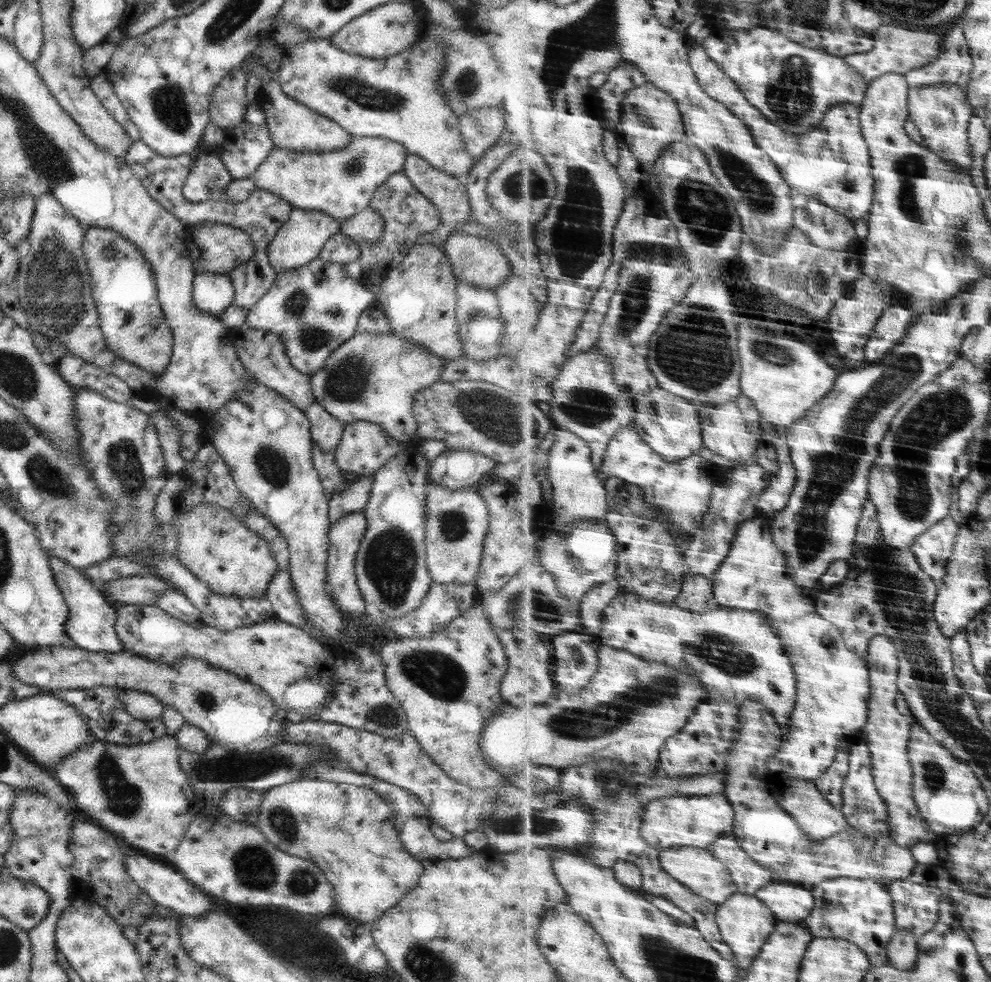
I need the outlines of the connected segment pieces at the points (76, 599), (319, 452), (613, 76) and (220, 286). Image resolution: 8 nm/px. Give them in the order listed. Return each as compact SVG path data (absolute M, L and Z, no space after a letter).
M49 555L50 566L54 575L55 583L58 585L62 596L68 605L68 622L66 622L66 633L74 643L88 652L108 652L116 654L125 650L119 637L115 632L117 619L115 606L102 593L100 586L91 583L86 576L76 570L68 561Z
M313 443L312 458L314 468L319 474L318 478L328 499L337 494L336 490L344 490L348 484L351 484L353 478L336 465L334 451L324 451L316 443Z
M624 64L610 73L610 79L599 88L598 95L603 104L603 118L607 130L616 131L622 123L622 105L628 91L644 86L648 77L636 64Z
M196 273L194 276L194 303L214 316L224 312L234 302L234 285L227 273Z

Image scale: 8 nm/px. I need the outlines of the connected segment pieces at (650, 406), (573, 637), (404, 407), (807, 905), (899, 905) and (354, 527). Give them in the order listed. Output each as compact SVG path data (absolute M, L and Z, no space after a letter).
M661 387L638 396L636 400L640 414L636 414L634 428L668 461L680 461L701 454L705 447L704 426L700 417L701 405L696 406L695 402L676 396L674 392Z
M582 630L570 631L551 638L556 648L556 680L560 690L570 694L580 694L595 680L600 670L602 638L598 634Z
M355 333L352 338L344 341L324 362L322 368L311 374L311 388L315 403L340 419L345 426L355 420L367 420L380 424L395 440L410 442L414 447L420 445L423 439L418 435L417 423L412 408L417 393L429 388L431 384L441 381L447 360L430 353L426 347L418 345L410 339L388 333Z
M770 884L757 892L782 922L802 923L816 909L816 895L810 888L796 884Z
M921 865L915 874L908 879L889 882L890 893L894 896L899 929L910 929L918 938L934 930L941 914L942 889L939 886L938 869L936 865Z
M364 510L349 512L342 515L338 520L332 521L328 530L328 584L330 586L333 599L338 602L338 606L348 612L350 616L354 616L356 621L362 618L366 612L366 603L362 599L362 593L358 588L355 575L355 554L364 538L366 532L366 519Z

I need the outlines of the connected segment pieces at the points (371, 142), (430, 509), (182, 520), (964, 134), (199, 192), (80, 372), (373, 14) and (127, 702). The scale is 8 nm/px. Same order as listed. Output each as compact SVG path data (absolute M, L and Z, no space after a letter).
M352 135L346 147L328 152L275 147L256 169L252 179L258 189L279 196L293 207L322 211L342 221L368 207L376 188L382 186L388 176L403 170L407 156L406 147L394 140Z
M427 481L426 500L426 566L433 582L440 584L473 584L482 560L483 542L488 534L488 508L479 494L448 490Z
M198 504L179 510L173 526L178 528L177 557L200 582L230 598L266 596L268 584L279 569L276 560L266 540L248 530L228 509L218 504Z
M936 83L922 87L911 87L911 120L918 125L925 137L924 143L932 150L944 155L962 171L972 174L971 122L975 106L969 100L969 90L956 83Z
M197 152L193 167L184 179L183 197L190 202L222 199L226 186L234 179L222 161L222 155Z
M74 354L64 356L64 359L53 365L63 380L74 388L92 388L92 391L100 392L101 396L116 403L129 403L135 394L122 380L116 379L105 369L89 364Z
M390 1L368 11L346 24L336 34L332 34L330 41L344 52L381 59L406 50L406 47L416 42L422 34L418 23L421 13L418 2Z
M116 687L116 697L124 703L126 713L130 713L136 719L152 720L162 719L162 709L164 705L159 700L142 691L134 691L130 689L122 689Z

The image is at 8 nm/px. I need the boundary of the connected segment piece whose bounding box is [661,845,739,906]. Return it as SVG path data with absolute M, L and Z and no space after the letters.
M676 845L665 852L661 852L661 862L663 868L671 876L674 876L680 882L684 882L696 894L712 900L719 906L728 903L728 900L739 892L735 878L732 877L731 870L727 868L727 864L724 864L708 849L698 848L697 846Z

